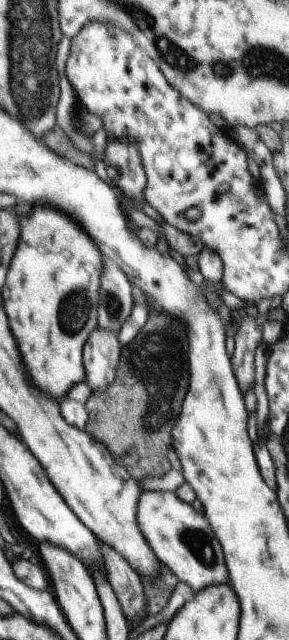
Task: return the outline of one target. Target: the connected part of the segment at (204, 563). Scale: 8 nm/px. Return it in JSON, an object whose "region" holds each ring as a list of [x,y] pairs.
{"region":[[[142,490],[136,504],[136,523],[144,541],[160,564],[164,564],[188,585],[195,594],[207,585],[229,583],[219,541],[207,519],[189,503],[176,497],[174,492]]]}

